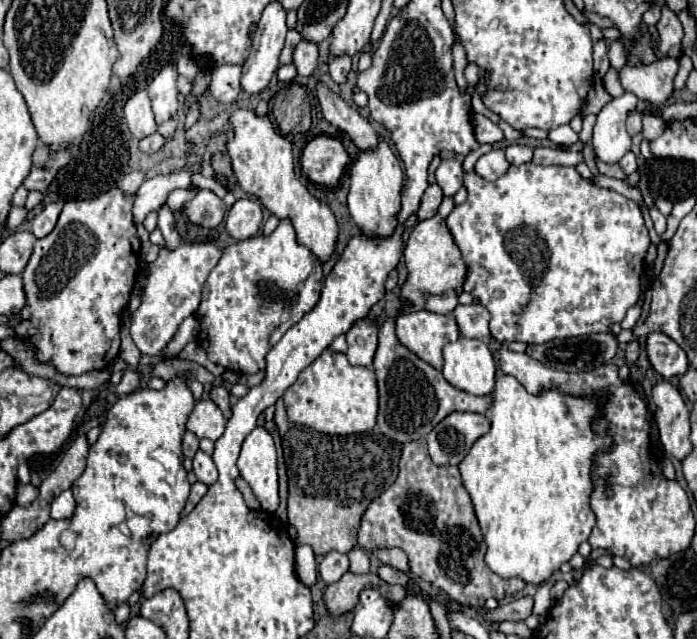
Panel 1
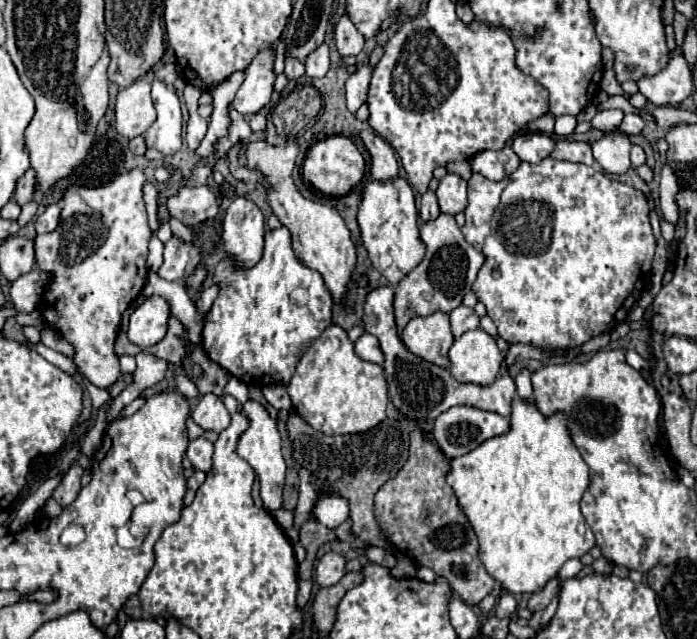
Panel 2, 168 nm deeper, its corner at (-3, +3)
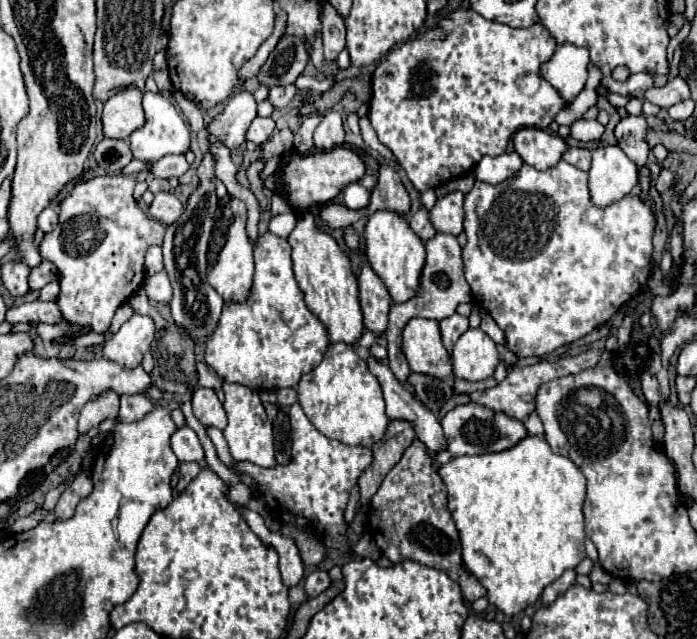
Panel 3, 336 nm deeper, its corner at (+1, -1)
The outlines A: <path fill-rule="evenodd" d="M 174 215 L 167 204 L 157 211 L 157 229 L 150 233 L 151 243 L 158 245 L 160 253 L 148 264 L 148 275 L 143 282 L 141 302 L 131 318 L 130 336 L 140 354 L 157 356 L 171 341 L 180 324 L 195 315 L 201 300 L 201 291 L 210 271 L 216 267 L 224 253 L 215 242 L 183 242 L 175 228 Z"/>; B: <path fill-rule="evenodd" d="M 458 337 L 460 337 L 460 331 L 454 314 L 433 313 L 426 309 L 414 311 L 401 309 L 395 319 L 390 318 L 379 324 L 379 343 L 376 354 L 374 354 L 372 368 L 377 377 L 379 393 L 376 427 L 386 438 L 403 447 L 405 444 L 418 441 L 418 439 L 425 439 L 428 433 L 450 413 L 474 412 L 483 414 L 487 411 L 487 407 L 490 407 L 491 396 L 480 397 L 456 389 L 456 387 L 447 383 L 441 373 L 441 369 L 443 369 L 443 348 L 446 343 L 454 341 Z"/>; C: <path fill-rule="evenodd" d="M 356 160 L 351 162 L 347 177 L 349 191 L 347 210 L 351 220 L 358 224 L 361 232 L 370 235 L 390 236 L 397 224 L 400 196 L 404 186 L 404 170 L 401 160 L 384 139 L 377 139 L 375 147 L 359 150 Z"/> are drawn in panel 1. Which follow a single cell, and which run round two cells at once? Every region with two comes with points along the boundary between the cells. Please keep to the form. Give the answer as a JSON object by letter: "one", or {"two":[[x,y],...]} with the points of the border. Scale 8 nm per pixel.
{"A":{"two":[[157,229],[161,232],[165,243],[169,247],[175,247],[182,241]]},"B":{"two":[[395,319],[394,331],[397,338],[423,360],[440,370]]},"C":"one"}

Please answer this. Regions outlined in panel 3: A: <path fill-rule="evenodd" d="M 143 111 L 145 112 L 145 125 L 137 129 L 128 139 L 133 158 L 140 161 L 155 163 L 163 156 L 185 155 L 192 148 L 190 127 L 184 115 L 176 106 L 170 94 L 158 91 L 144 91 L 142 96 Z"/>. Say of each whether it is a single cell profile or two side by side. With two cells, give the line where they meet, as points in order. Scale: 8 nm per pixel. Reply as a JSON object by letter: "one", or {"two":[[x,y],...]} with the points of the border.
{"A":"one"}

